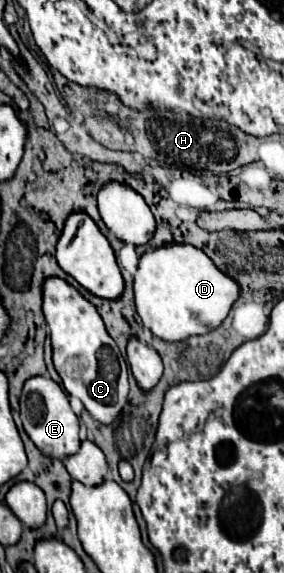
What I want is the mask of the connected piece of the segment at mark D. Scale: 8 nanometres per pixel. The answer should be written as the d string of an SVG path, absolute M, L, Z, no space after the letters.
M164 245L146 251L140 257L134 275L134 293L144 327L162 341L174 343L216 329L226 319L240 289L236 289L236 283L230 277L224 277L200 249L192 245Z

